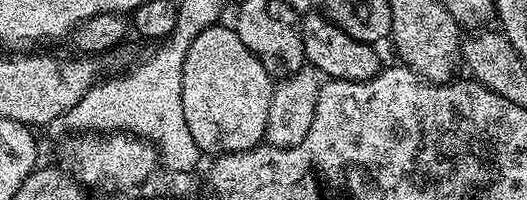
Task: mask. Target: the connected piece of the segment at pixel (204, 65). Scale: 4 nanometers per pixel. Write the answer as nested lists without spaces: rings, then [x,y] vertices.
[[[213,24],[192,41],[182,64],[182,113],[186,115],[186,128],[194,136],[194,144],[205,155],[219,156],[243,150],[253,150],[264,142],[266,116],[270,116],[270,96],[274,79],[262,68],[258,56],[242,44],[231,25]]]

